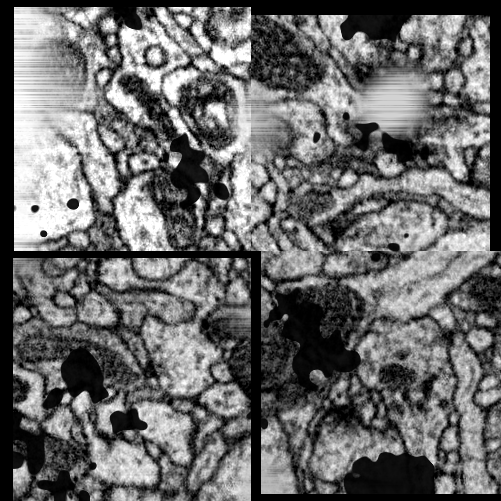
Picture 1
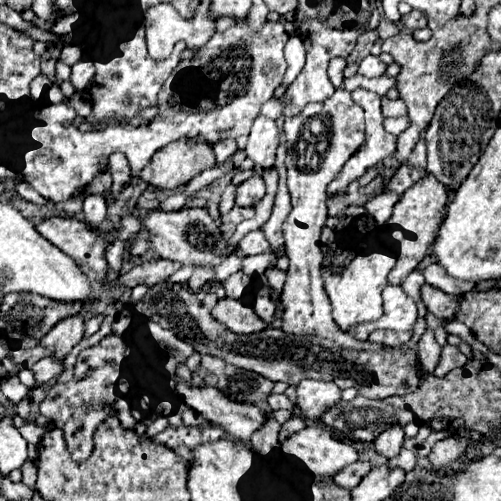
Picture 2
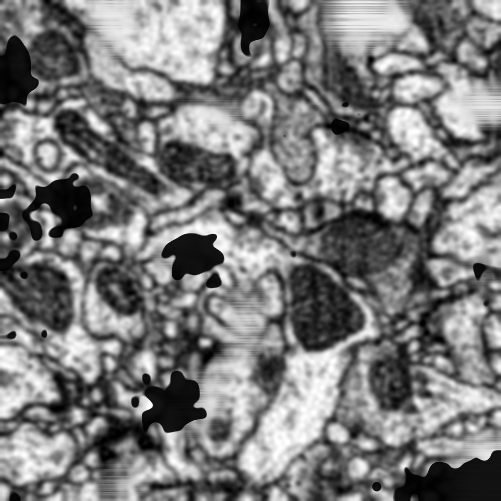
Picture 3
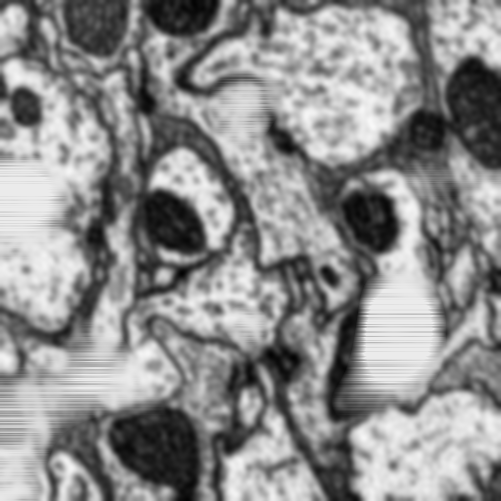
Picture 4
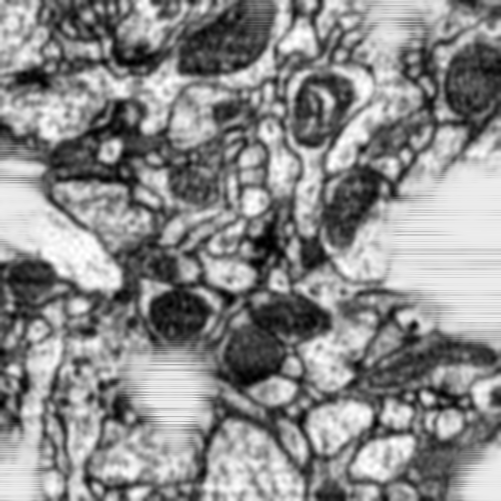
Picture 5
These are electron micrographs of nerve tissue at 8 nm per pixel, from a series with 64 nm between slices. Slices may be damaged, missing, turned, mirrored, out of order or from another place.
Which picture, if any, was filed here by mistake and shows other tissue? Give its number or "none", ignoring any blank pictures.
4

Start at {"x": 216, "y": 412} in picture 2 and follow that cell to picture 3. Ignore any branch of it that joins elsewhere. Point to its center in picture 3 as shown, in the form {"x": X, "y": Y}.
{"x": 393, "y": 199}

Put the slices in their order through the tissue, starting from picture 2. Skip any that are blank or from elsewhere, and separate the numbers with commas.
2, 5, 1, 3

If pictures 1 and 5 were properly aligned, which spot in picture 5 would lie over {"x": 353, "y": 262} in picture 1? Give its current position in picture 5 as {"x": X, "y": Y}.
{"x": 163, "y": 264}

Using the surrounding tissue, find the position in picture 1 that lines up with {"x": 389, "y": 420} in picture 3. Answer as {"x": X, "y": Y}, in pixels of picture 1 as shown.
{"x": 437, "y": 374}

